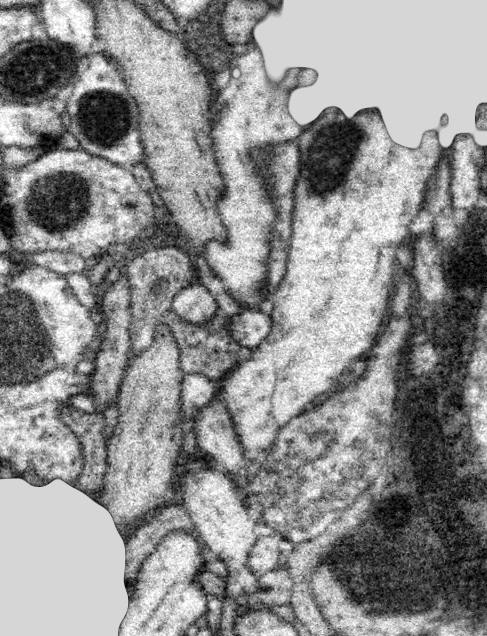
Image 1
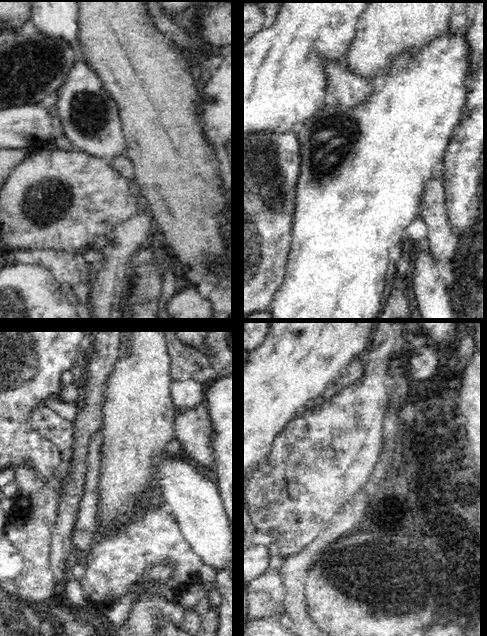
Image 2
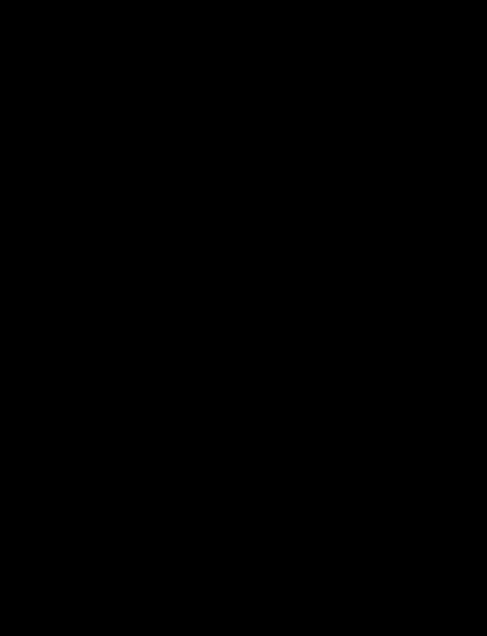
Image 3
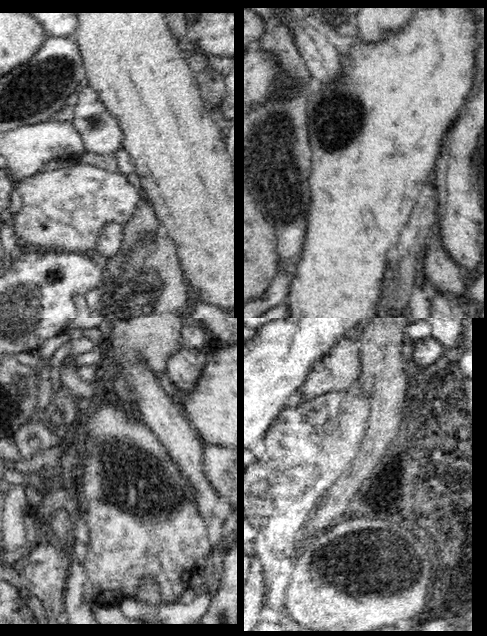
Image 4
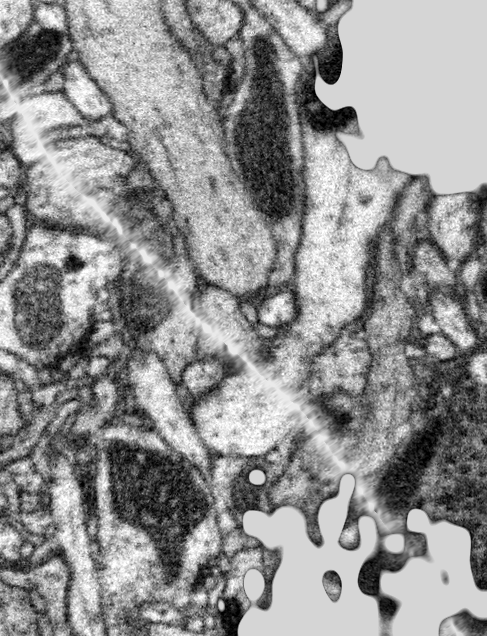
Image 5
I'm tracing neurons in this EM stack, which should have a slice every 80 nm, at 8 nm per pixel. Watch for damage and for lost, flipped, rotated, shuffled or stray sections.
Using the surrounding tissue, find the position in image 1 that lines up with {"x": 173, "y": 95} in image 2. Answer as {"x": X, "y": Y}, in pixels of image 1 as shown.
{"x": 186, "y": 94}

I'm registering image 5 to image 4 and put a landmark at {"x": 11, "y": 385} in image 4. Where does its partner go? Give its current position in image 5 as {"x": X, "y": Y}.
{"x": 36, "y": 407}

